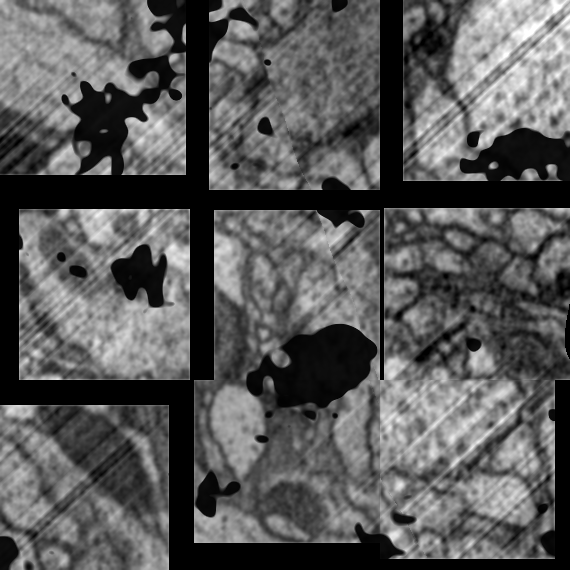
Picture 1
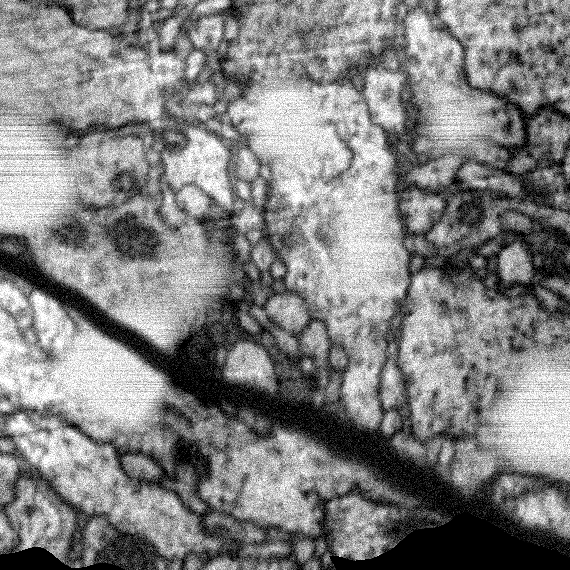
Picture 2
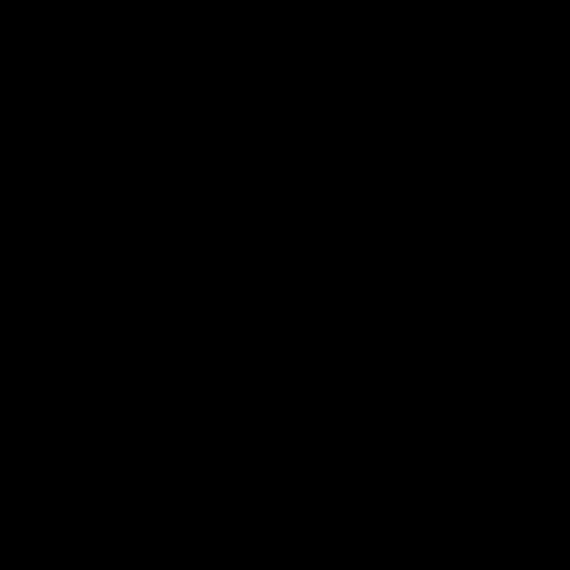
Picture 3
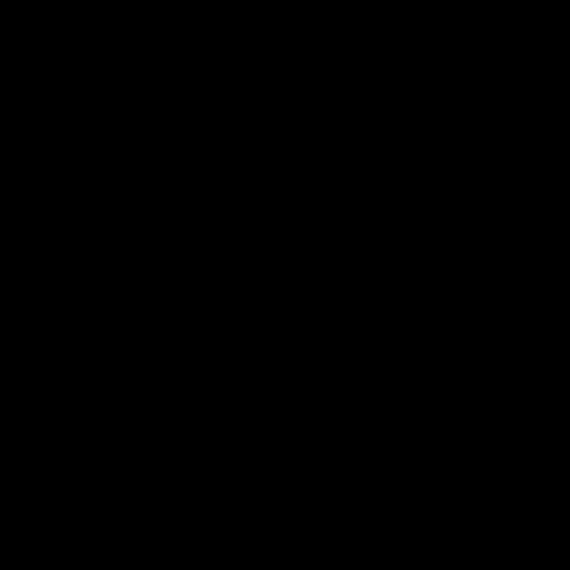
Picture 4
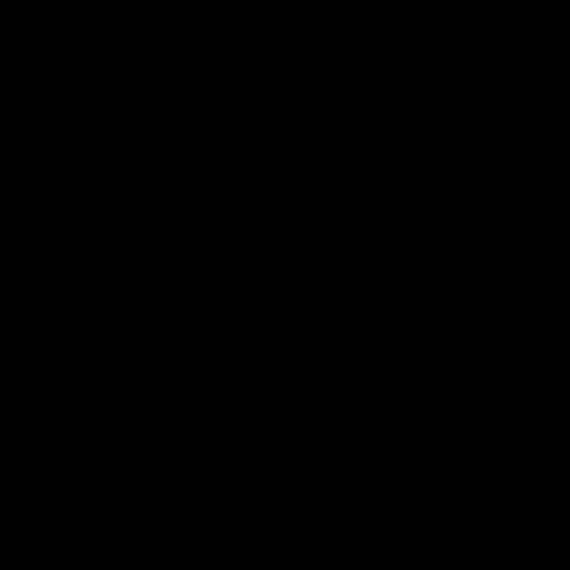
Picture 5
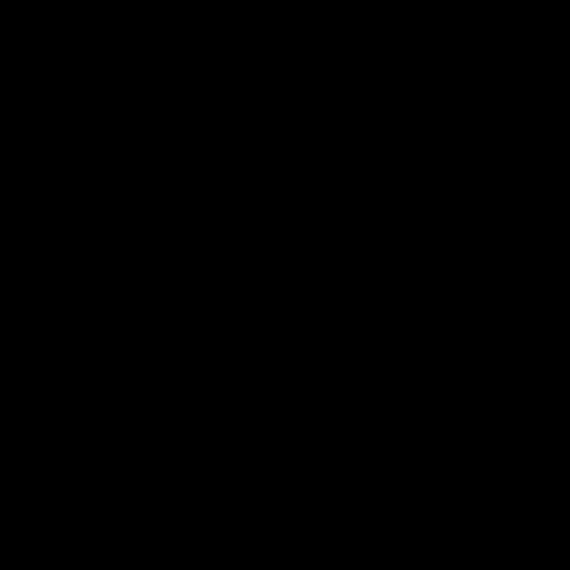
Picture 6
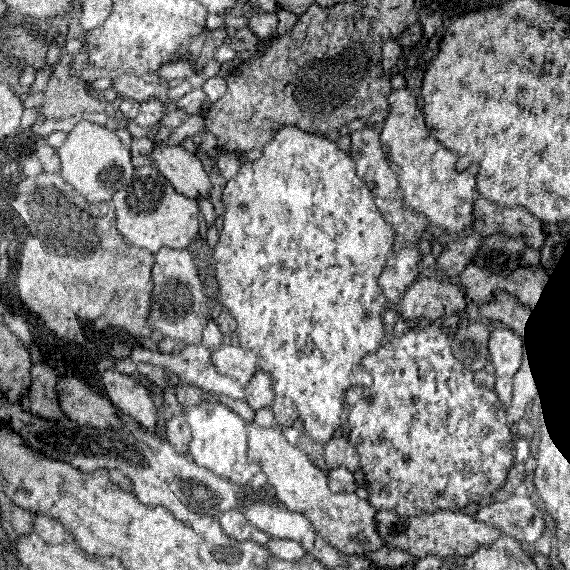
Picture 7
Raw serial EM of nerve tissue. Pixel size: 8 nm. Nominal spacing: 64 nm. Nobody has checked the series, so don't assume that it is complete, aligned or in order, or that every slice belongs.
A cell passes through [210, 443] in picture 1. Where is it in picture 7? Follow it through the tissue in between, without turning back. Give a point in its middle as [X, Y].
[179, 434]

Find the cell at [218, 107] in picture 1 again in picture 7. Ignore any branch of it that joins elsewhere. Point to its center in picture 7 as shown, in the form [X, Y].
[130, 86]

